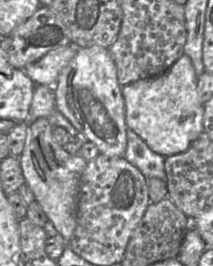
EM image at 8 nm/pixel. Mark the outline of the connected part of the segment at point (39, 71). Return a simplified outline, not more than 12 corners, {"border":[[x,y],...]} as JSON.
{"border":[[70,43],[24,68],[37,85],[54,86],[78,50]]}

